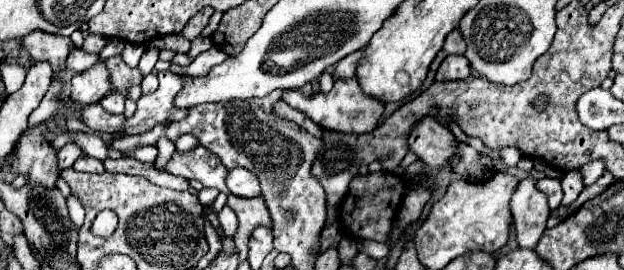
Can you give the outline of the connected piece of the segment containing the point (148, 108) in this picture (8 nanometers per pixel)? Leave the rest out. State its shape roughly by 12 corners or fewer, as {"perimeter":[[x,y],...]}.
{"perimeter":[[159,73],[159,89],[137,101],[117,137],[143,135],[165,119],[181,121],[173,107],[185,77]]}

